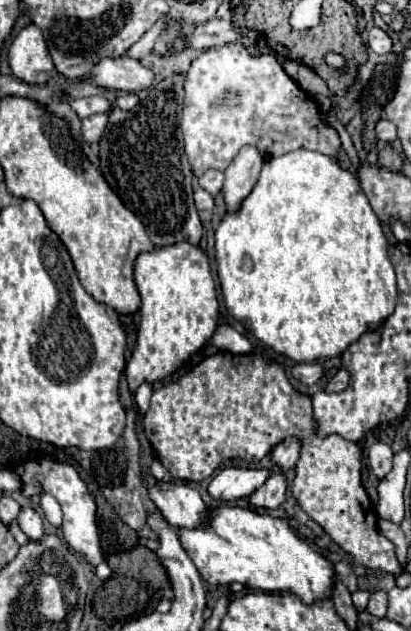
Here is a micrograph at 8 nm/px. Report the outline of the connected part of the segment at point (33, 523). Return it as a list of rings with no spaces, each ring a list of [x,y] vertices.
[[[23,507],[19,511],[19,527],[23,529],[23,533],[29,537],[29,539],[41,539],[43,533],[45,533],[45,527],[43,527],[43,521],[39,517],[39,513],[31,507]]]

